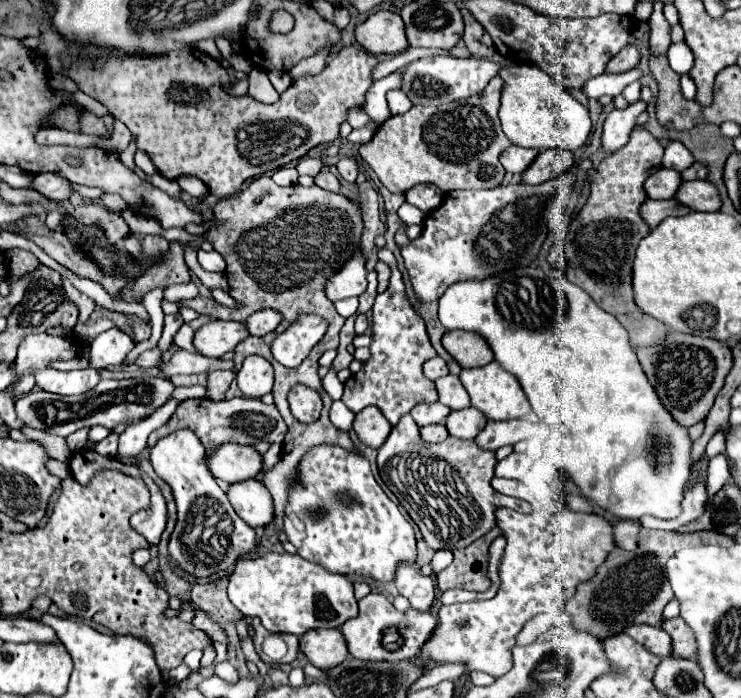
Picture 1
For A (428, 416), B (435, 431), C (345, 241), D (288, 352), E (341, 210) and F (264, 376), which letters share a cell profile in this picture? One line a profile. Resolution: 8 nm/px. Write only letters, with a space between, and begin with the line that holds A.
A
B
C E
D
F

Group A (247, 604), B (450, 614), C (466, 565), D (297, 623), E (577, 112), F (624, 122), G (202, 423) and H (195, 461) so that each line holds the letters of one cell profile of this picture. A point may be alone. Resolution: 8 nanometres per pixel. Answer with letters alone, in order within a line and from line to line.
A D
B
C
E
F
G
H

